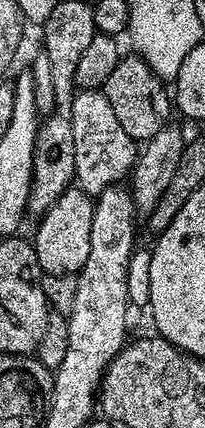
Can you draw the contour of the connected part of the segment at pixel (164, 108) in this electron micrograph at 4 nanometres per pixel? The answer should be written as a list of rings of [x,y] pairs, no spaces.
[[[138,56],[120,57],[117,68],[113,68],[113,73],[109,80],[105,80],[102,91],[104,96],[109,100],[113,108],[113,113],[117,115],[117,120],[125,132],[137,144],[145,144],[161,128],[165,128],[172,121],[173,115],[173,98],[165,87],[164,79],[159,78],[153,72],[153,68]]]

